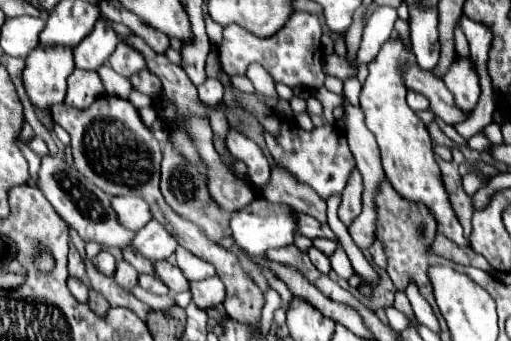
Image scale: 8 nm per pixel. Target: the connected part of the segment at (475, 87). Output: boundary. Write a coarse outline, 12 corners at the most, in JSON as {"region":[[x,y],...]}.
{"region":[[459,57],[443,77],[455,103],[471,111],[479,77],[469,57]]}

